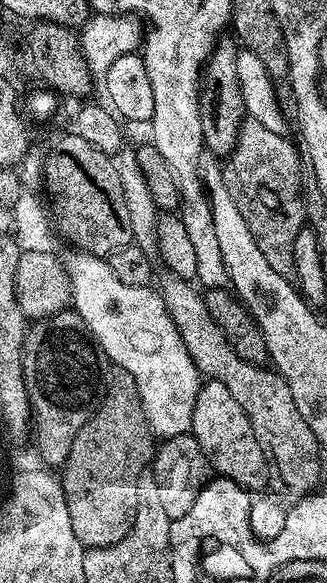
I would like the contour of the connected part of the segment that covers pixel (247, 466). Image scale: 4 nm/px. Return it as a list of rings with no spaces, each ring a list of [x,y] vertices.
[[[208,380],[201,385],[194,400],[190,432],[198,440],[209,467],[219,477],[234,480],[234,484],[244,487],[249,492],[265,489],[263,486],[268,482],[268,465],[264,453],[254,436],[254,428],[250,428],[250,420],[242,404],[238,404],[238,400],[230,396],[226,384]]]

